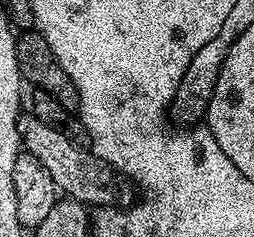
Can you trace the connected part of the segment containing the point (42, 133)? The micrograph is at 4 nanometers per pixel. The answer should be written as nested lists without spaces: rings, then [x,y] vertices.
[[[21,115],[20,142],[27,155],[38,158],[38,162],[46,166],[50,178],[54,178],[57,189],[67,199],[76,200],[96,210],[113,206],[128,206],[133,203],[133,185],[127,179],[121,178],[111,164],[95,156],[87,147],[71,140],[67,134],[60,132],[54,126],[46,126],[37,116]]]

